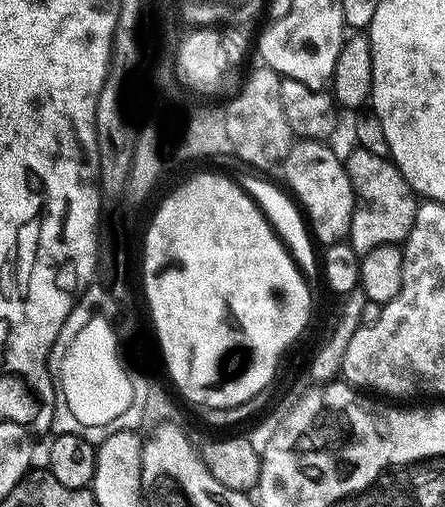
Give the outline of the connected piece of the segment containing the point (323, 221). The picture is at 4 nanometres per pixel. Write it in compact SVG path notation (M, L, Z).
M304 139L292 143L289 154L283 159L282 172L290 195L297 201L309 225L311 236L323 246L344 243L350 234L357 201L344 161L333 154L330 143Z

